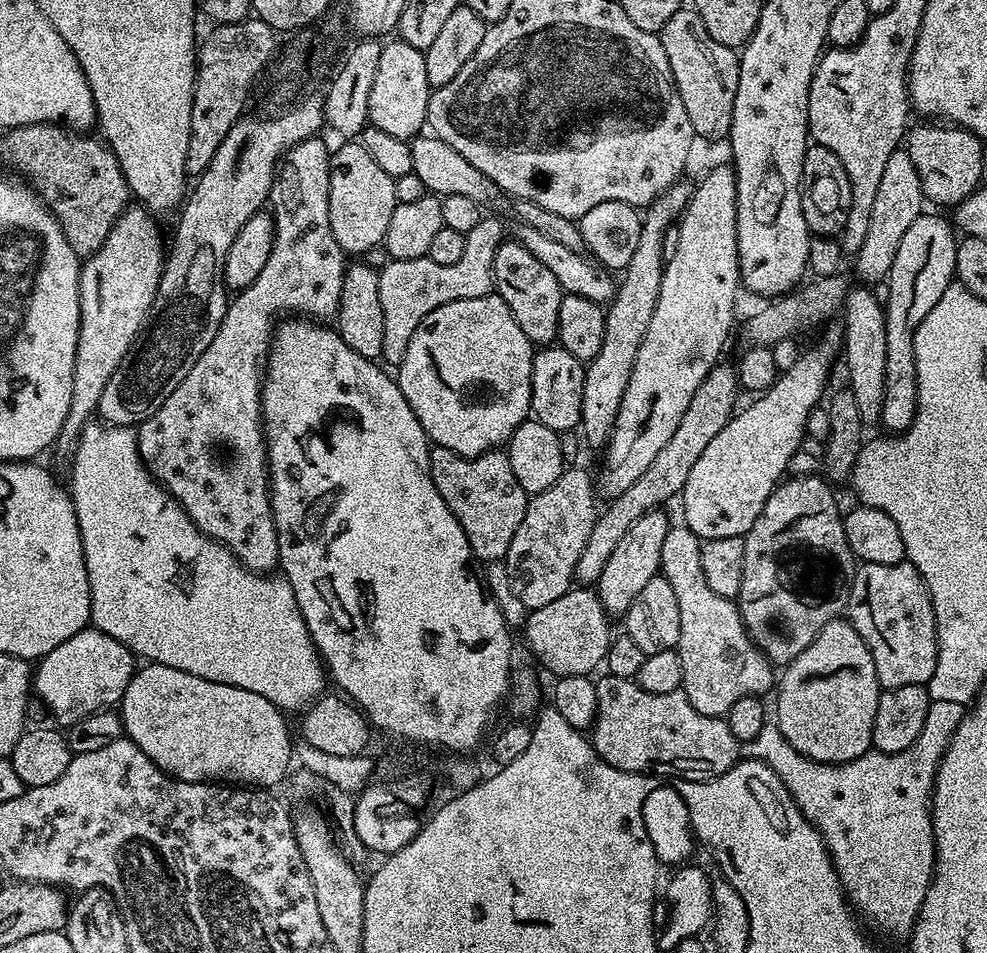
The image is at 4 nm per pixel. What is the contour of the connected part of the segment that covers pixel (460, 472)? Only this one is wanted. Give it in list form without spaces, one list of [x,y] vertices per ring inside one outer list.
[[[433,447],[428,453],[430,474],[434,478],[434,486],[438,486],[438,494],[442,494],[442,502],[450,506],[450,514],[458,518],[462,530],[472,547],[472,555],[477,561],[500,562],[510,550],[510,542],[514,542],[514,534],[518,526],[522,526],[522,518],[526,514],[529,493],[522,490],[518,478],[514,478],[514,470],[508,461],[507,451],[493,450],[481,456],[459,456],[454,450]]]

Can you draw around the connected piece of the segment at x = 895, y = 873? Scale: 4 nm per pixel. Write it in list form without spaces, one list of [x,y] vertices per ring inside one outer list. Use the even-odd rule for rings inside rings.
[[[931,701],[924,728],[909,748],[893,753],[869,750],[845,764],[823,764],[801,756],[772,722],[765,723],[758,736],[746,744],[747,755],[770,765],[792,795],[798,810],[820,831],[849,905],[888,936],[907,937],[911,933],[932,881],[932,873],[936,871],[936,843],[930,807],[932,787],[940,759],[964,715],[965,705],[958,702]]]

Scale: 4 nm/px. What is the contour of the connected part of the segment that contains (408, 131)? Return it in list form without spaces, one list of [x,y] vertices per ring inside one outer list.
[[[392,39],[384,44],[382,58],[378,58],[378,74],[374,74],[374,87],[370,89],[368,123],[378,130],[386,130],[386,134],[393,138],[411,141],[425,131],[428,99],[432,96],[433,87],[426,78],[424,52],[404,40]]]

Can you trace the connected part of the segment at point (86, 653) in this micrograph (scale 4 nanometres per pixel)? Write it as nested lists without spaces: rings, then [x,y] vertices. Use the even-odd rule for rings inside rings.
[[[85,626],[72,636],[68,636],[66,642],[54,646],[54,650],[45,652],[40,657],[34,668],[34,692],[35,695],[36,692],[40,695],[41,702],[48,707],[48,712],[57,720],[57,725],[71,726],[109,706],[119,705],[130,678],[137,670],[137,657],[133,656],[126,646],[122,646],[122,642],[110,638],[110,634],[102,634],[97,628]]]

